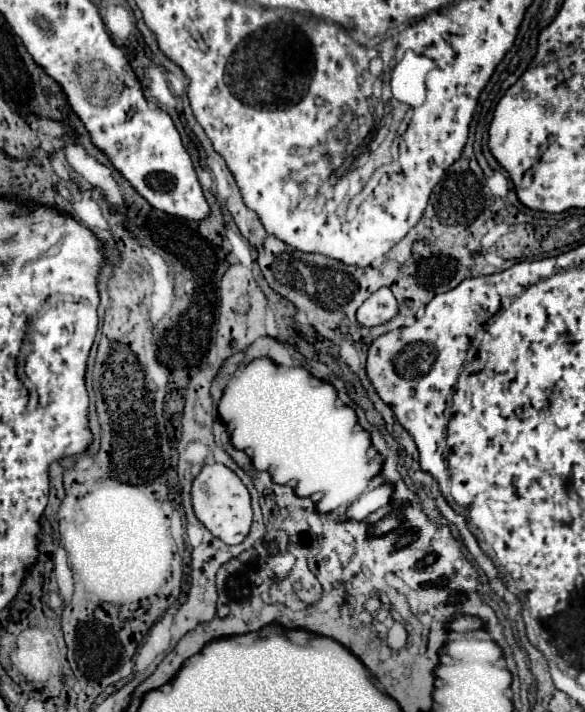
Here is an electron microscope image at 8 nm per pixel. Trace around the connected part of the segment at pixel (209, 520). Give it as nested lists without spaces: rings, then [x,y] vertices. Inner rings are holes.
[[[223,464],[205,466],[193,482],[193,510],[195,516],[225,544],[241,544],[251,530],[253,508],[251,494],[241,482],[241,478]]]

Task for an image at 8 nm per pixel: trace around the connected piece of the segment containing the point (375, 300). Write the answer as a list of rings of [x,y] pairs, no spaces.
[[[383,286],[363,302],[363,306],[357,310],[357,320],[363,326],[371,328],[389,322],[395,314],[397,314],[397,300],[393,292],[387,286]]]

